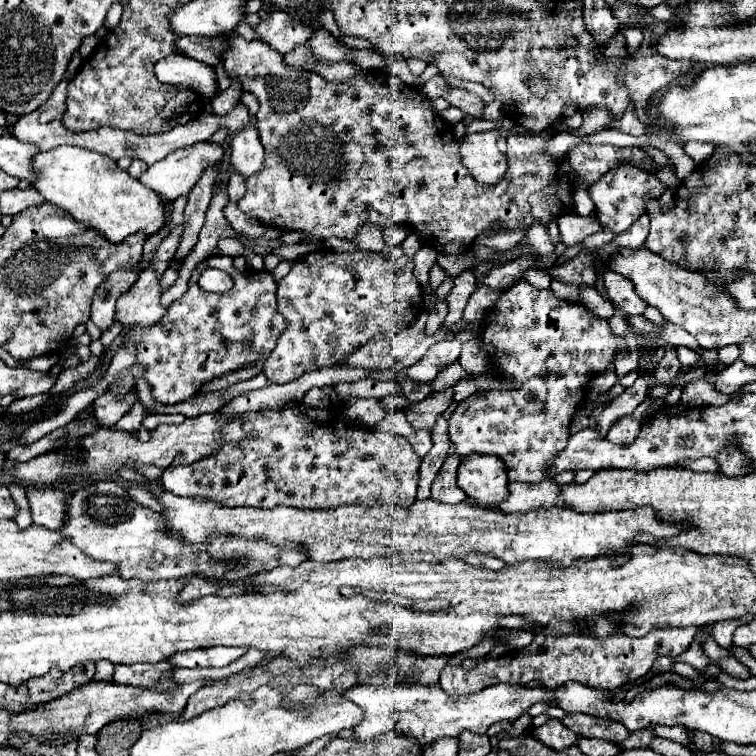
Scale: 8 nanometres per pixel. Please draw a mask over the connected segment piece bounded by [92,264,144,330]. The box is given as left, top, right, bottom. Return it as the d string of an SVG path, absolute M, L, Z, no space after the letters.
M132 266L128 270L112 272L96 290L92 300L92 322L100 330L108 330L114 322L114 306L122 292L126 292L138 278L144 266Z

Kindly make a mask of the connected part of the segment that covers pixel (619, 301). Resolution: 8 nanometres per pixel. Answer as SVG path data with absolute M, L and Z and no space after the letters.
M604 272L604 288L616 310L622 310L626 314L644 312L646 302L638 298L638 294L634 292L634 284L630 284L630 280L626 280L624 276L618 276L614 272Z

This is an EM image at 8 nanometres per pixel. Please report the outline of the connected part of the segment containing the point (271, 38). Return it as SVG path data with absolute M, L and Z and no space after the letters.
M280 10L270 12L266 20L260 20L254 26L254 32L262 42L266 42L280 54L290 52L290 48L294 48L300 42L306 42L312 36L312 28L308 24L302 24L300 20Z

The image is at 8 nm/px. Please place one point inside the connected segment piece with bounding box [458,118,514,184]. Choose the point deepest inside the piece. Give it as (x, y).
(478, 152)

